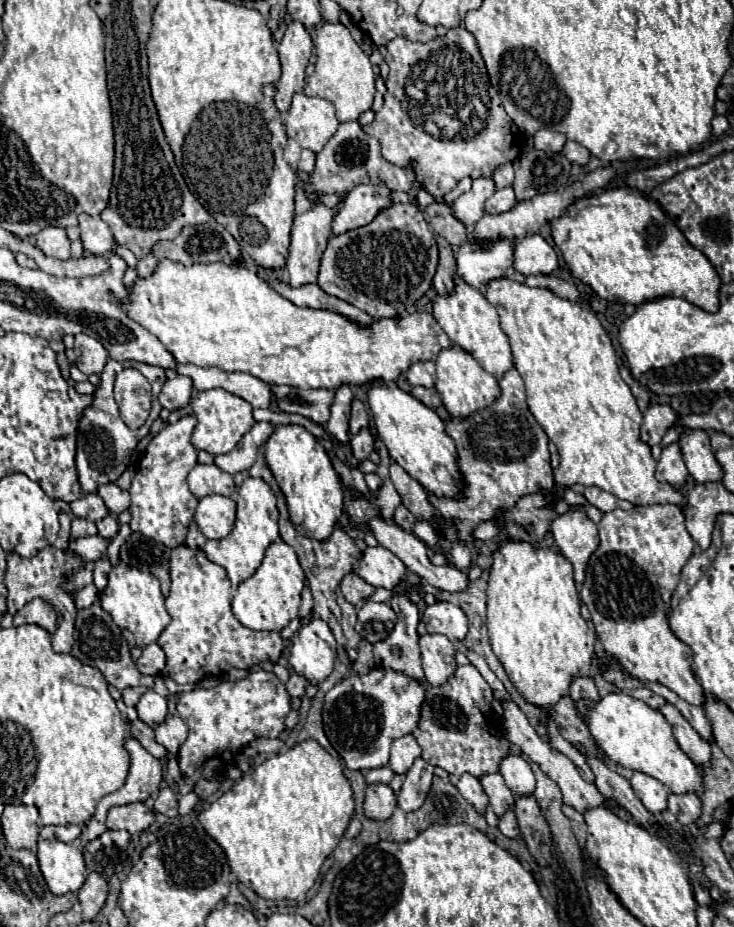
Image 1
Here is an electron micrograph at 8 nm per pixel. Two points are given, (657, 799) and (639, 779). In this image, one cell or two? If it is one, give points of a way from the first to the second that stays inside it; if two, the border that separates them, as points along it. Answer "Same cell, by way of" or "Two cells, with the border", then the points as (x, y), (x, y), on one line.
Same cell, by way of (650, 794)

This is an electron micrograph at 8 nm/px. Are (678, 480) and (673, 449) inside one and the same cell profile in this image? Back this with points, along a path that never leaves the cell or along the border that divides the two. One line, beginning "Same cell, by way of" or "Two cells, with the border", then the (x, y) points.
Same cell, by way of (667, 465)

